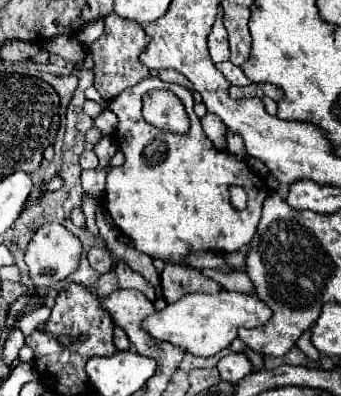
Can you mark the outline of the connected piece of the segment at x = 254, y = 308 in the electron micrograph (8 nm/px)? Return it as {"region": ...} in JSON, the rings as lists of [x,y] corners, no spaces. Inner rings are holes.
{"region":[[[221,288],[219,294],[187,294],[179,302],[169,304],[165,310],[155,312],[143,322],[143,328],[155,340],[167,340],[175,346],[185,348],[189,354],[197,356],[215,356],[227,348],[235,338],[239,328],[255,328],[265,324],[271,318],[271,308],[265,302],[259,302],[257,296],[245,292],[231,292]]]}

